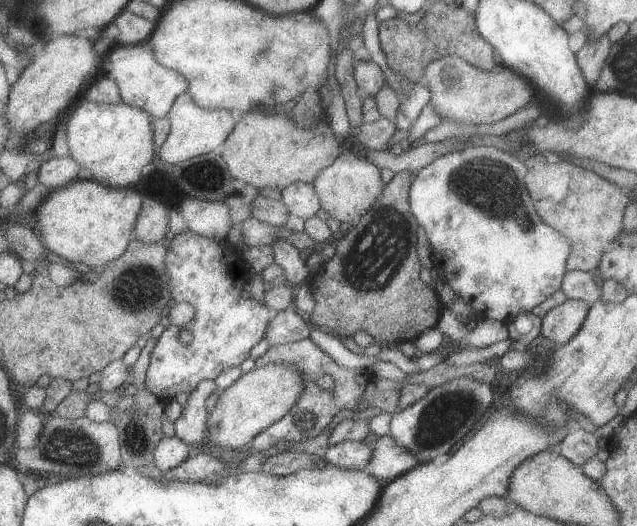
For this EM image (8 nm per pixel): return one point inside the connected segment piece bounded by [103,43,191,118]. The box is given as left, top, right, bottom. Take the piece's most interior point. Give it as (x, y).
(145, 83)

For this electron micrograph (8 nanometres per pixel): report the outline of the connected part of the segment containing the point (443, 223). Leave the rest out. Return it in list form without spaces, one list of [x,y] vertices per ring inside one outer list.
[[[476,146],[436,158],[426,168],[422,168],[421,171],[414,174],[413,182],[410,186],[410,208],[413,210],[414,216],[418,218],[418,222],[422,224],[422,228],[426,231],[426,236],[428,236],[430,258],[433,266],[440,270],[444,282],[452,288],[457,298],[470,305],[476,312],[476,316],[481,319],[488,318],[510,322],[518,314],[532,311],[532,308],[539,306],[553,293],[561,289],[563,277],[567,272],[568,258],[572,251],[571,243],[557,230],[550,228],[548,224],[544,224],[542,218],[538,216],[538,212],[534,208],[534,202],[532,202],[532,198],[528,194],[528,188],[524,184],[524,176],[526,176],[527,172],[526,161],[518,159],[518,156],[511,155],[509,152],[502,151],[497,147]]]

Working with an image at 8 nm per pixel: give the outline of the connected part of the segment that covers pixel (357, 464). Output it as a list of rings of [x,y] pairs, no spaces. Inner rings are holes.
[[[346,440],[330,446],[325,458],[338,468],[363,470],[373,459],[373,448],[363,441]]]

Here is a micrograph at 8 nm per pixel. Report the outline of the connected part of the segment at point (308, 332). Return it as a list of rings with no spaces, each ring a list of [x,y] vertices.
[[[297,308],[289,309],[275,313],[265,341],[273,347],[274,345],[286,345],[311,339],[314,327],[310,318]]]

